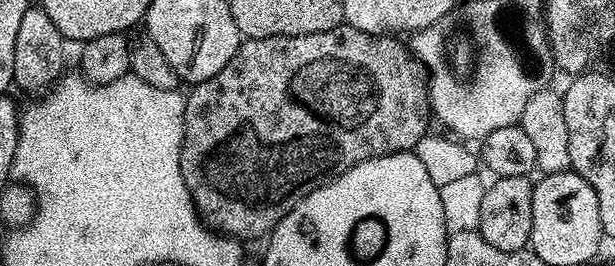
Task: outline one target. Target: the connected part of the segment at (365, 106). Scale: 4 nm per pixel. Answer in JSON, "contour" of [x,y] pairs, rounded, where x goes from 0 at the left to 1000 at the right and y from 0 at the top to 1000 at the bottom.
{"contour":[[[558,94],[541,102],[527,124],[501,124],[499,132],[463,132],[462,139],[429,139],[428,147],[400,147],[387,177],[387,192],[351,274],[351,289],[338,289],[338,305],[314,316],[301,361],[299,515],[293,560],[293,650],[299,665],[299,695],[306,711],[309,748],[315,759],[315,789],[322,820],[337,853],[376,887],[389,906],[400,898],[431,902],[450,838],[488,752],[501,741],[514,707],[525,703],[538,673],[556,658],[566,635],[585,620],[600,598],[642,583],[647,568],[672,571],[685,519],[696,504],[693,474],[702,462],[702,391],[696,335],[696,278],[686,244],[668,203],[665,173],[647,150],[639,128],[607,132],[585,109]]]}

